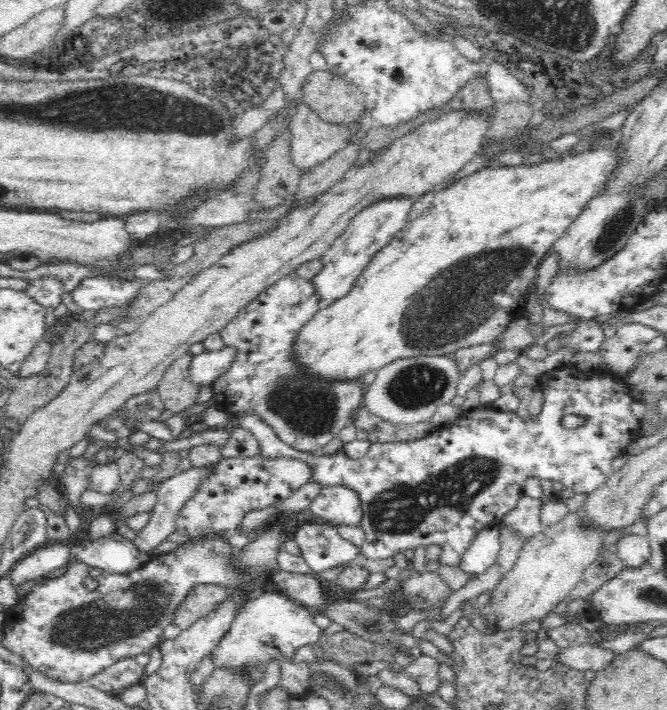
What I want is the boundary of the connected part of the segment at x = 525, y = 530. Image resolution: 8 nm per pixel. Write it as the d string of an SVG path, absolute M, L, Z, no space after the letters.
M522 494L516 508L505 515L503 521L508 525L514 526L518 531L518 535L522 535L528 540L536 532L540 532L540 528L543 528L539 524L540 510L542 510L541 499Z

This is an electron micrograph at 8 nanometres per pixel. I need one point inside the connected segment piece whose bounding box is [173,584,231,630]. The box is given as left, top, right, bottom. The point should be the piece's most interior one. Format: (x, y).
(203, 598)

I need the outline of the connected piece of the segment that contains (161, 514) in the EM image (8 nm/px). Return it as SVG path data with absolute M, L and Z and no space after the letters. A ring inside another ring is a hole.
M216 464L212 466L202 466L202 468L196 468L193 466L172 478L166 479L160 484L157 492L157 501L155 507L151 510L151 517L148 524L140 531L140 535L133 540L134 546L140 550L140 552L150 552L157 546L160 546L172 532L176 531L176 519L178 518L180 509L190 500L194 493L197 491L199 484L215 469Z

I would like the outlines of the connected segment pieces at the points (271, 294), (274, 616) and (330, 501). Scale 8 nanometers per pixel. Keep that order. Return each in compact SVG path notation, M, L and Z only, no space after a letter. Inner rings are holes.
M296 272L266 288L233 320L219 331L228 348L236 348L236 358L224 376L212 384L214 407L232 415L258 414L270 425L280 440L302 450L317 453L340 430L351 422L355 411L363 406L365 386L361 379L322 380L307 376L293 356L298 332L323 307L312 281L299 278Z
M280 591L257 592L244 606L238 608L236 618L213 650L215 668L226 670L240 670L258 664L280 662L283 665L292 665L292 658L298 648L313 645L322 638L323 631L314 623L315 612L298 604Z
M324 486L308 508L321 522L328 525L361 526L363 509L361 500L346 486Z

